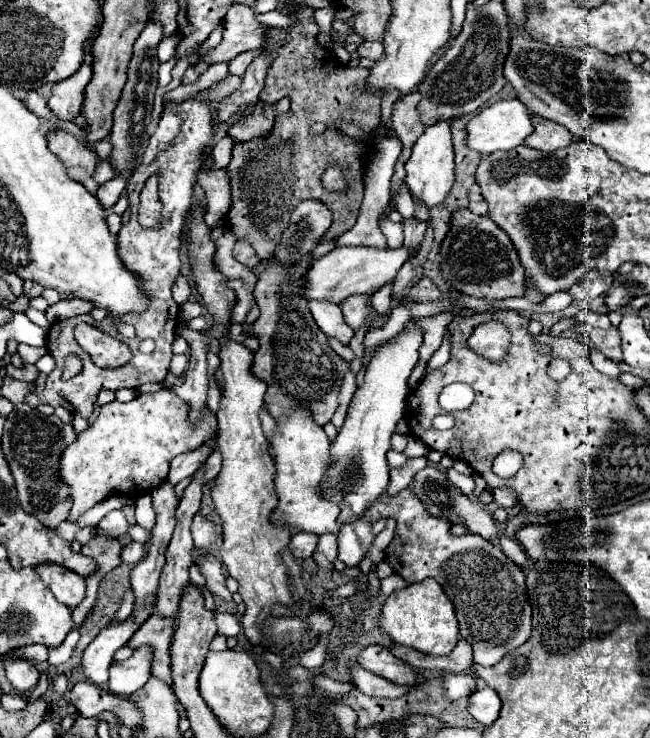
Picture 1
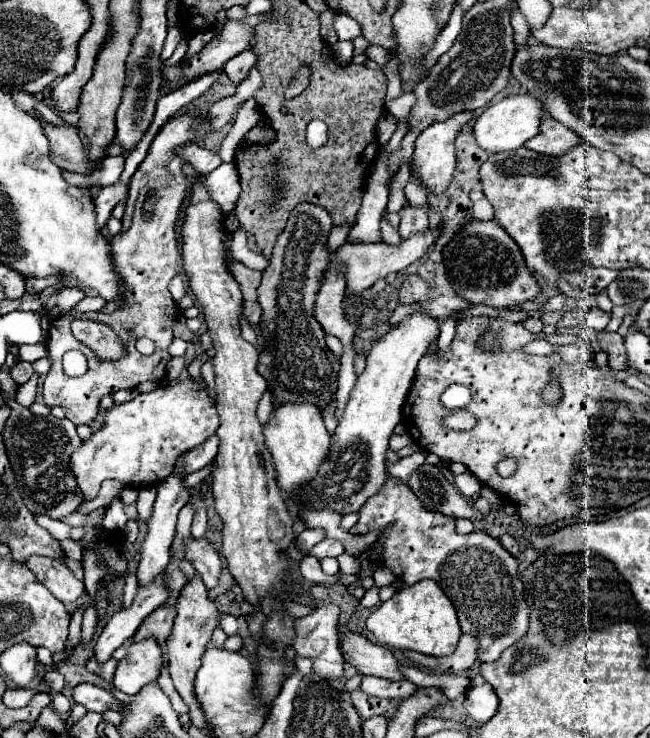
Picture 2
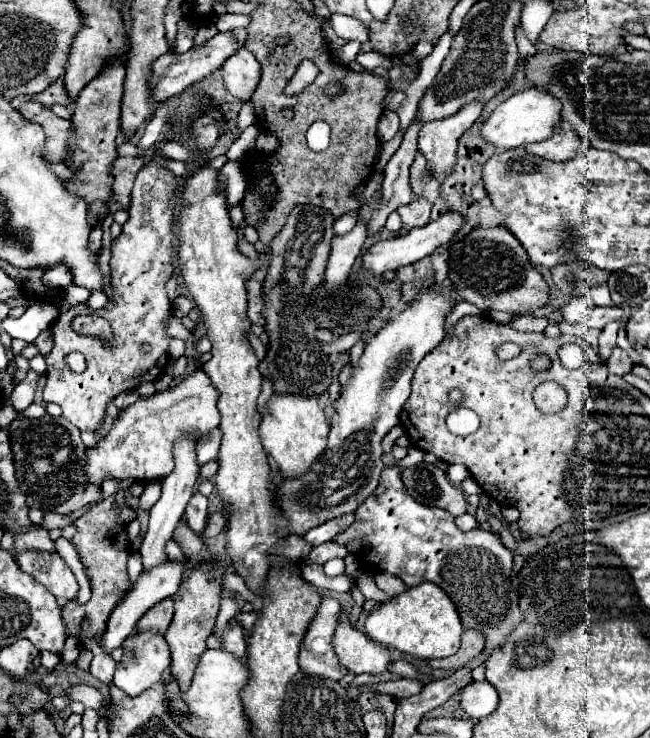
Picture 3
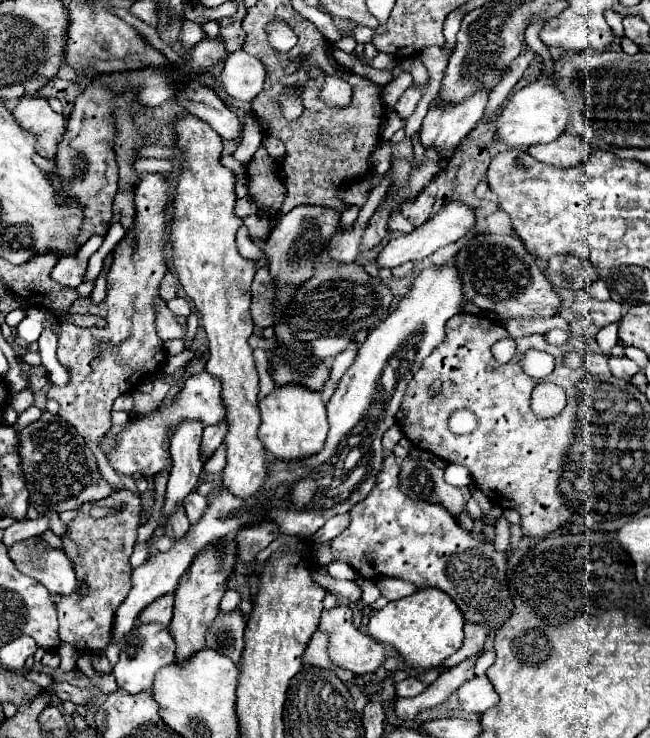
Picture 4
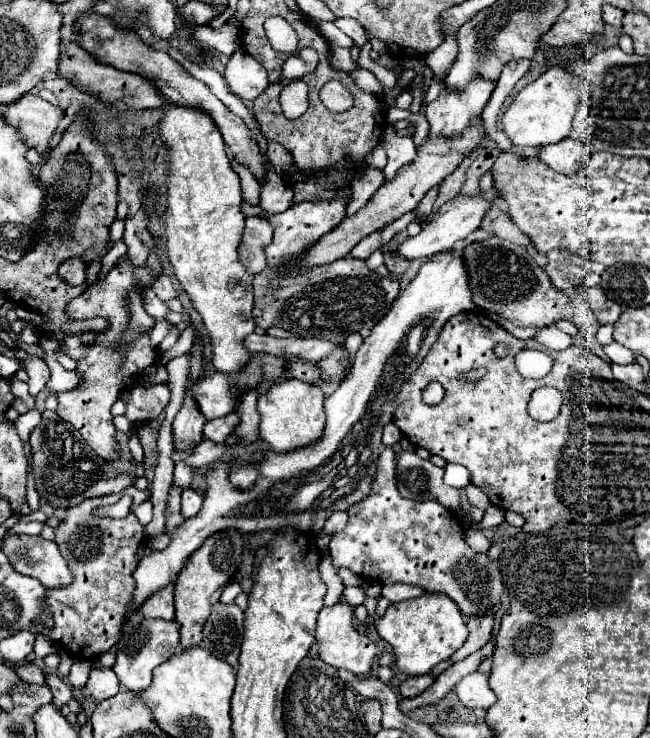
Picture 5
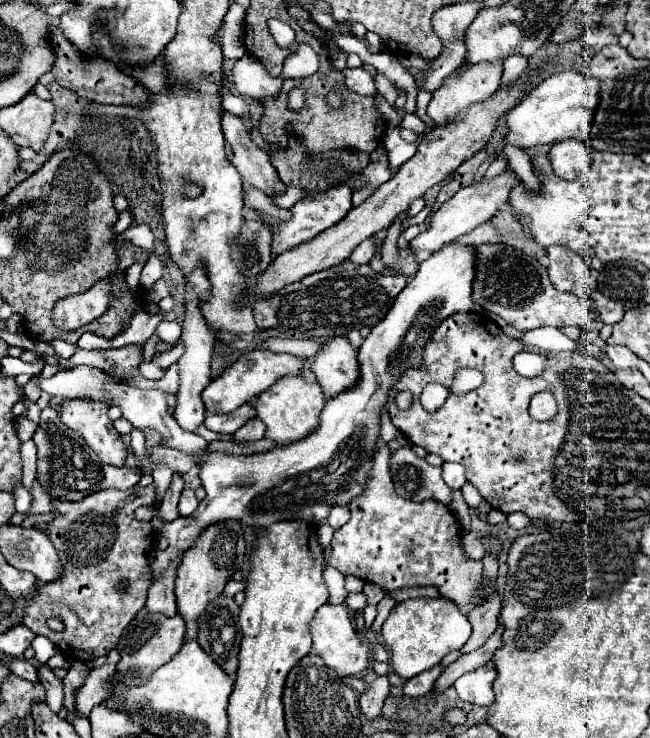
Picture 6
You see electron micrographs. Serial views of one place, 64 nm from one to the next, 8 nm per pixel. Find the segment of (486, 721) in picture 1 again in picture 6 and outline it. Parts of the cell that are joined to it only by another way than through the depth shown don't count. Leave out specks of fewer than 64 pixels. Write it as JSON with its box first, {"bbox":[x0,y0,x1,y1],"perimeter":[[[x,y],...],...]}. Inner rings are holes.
{"bbox":[454,666,496,706],"perimeter":[[[484,666],[484,668],[472,670],[460,676],[454,684],[454,690],[464,702],[478,704],[478,706],[490,706],[494,700],[494,692],[492,692],[494,678],[496,678],[496,670]]]}

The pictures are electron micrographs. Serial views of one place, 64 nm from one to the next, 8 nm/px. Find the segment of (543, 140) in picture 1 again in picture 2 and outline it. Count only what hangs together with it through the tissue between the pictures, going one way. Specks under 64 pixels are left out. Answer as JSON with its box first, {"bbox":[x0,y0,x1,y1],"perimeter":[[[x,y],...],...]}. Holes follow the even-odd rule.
{"bbox":[524,118,580,156],"perimeter":[[[544,118],[540,134],[528,140],[524,146],[528,150],[534,150],[546,156],[562,156],[564,152],[572,150],[576,144],[580,144],[580,136],[576,136],[570,128],[566,128],[558,120]]]}

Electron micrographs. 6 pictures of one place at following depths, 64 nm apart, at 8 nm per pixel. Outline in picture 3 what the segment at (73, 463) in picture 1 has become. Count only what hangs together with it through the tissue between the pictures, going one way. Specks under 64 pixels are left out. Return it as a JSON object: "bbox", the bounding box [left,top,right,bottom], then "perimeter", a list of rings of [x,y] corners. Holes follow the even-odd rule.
{"bbox":[86,368,220,486],"perimeter":[[[198,368],[174,388],[148,398],[138,398],[138,402],[120,410],[120,416],[114,422],[110,434],[100,440],[96,448],[86,452],[88,482],[96,486],[102,484],[106,472],[118,480],[160,480],[174,468],[172,446],[180,434],[192,432],[202,436],[204,432],[218,428],[218,424],[220,412],[216,408],[216,388],[212,388],[210,378]]]}

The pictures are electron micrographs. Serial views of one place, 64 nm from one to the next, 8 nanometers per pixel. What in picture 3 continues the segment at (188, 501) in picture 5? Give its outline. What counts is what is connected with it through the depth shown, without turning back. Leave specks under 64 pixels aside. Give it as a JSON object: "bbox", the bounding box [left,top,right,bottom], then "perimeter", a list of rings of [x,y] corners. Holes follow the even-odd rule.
{"bbox":[186,492,208,534],"perimeter":[[[196,492],[192,496],[192,500],[188,502],[188,508],[186,508],[186,520],[190,524],[190,528],[198,534],[204,530],[204,522],[208,518],[208,502],[206,502],[206,496],[202,496],[200,492]]]}

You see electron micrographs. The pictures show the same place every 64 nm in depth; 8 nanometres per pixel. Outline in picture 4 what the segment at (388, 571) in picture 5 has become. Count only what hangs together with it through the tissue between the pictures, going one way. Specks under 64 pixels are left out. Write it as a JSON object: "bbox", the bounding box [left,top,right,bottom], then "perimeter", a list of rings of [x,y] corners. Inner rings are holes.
{"bbox":[330,458,512,630],"perimeter":[[[384,458],[376,488],[352,508],[350,526],[330,542],[334,560],[350,564],[358,574],[368,578],[400,578],[418,588],[430,586],[448,592],[466,622],[488,622],[490,630],[496,630],[512,612],[512,598],[506,584],[506,554],[494,550],[490,540],[478,542],[472,538],[442,506],[404,496],[398,484],[398,472],[396,458]]]}

